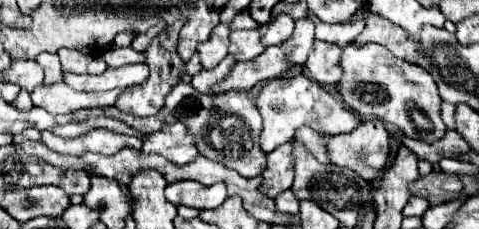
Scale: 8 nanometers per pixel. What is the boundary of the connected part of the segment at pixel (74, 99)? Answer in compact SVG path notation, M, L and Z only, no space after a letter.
M64 82L46 86L40 84L36 90L30 92L30 98L34 106L44 108L50 114L70 114L80 108L102 108L114 104L120 90L112 92L76 92L70 86L64 86Z

